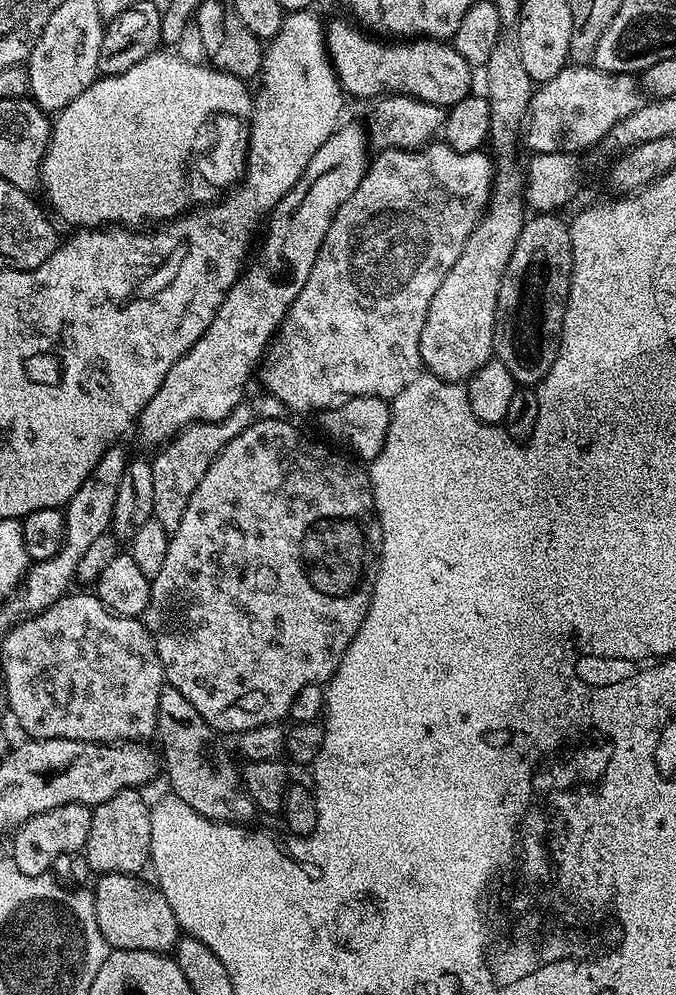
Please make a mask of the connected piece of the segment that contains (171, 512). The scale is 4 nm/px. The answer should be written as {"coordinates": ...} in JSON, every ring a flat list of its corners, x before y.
{"coordinates":[[201,427,187,432,169,451,151,473,152,493,150,494,150,510,152,523,156,524,169,542,178,538,178,530,182,530,182,518,186,514,186,506,190,506,190,498,198,494,210,466,219,456,226,432,223,427]]}

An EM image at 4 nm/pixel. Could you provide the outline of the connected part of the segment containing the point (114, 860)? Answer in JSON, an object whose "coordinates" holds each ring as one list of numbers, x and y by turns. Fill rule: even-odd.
{"coordinates":[[123,792,96,806,94,830,84,843,82,853,92,878,101,881,114,876,138,876,148,867,150,814,147,799,139,792]]}

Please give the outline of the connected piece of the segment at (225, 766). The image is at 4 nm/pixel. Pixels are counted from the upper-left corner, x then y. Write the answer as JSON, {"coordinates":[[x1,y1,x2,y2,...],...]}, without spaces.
{"coordinates":[[165,685,157,695,154,722,156,733,166,753,166,780,191,807,200,809,207,817,250,820,255,814,255,801,242,790,239,769,230,765,218,734,198,715,186,697,172,685]]}

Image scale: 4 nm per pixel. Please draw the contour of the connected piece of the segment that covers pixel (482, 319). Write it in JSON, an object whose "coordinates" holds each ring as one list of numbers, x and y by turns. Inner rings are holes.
{"coordinates":[[500,44,486,58,478,88,487,106,486,138,478,153,484,173,482,193,467,230,460,236,458,254,454,254,446,278,442,278,422,345,423,359,436,371,447,374,462,373,484,347,492,344,492,315,502,274,524,229,525,182,534,153,531,132,539,112,538,85,526,74,522,60,516,60,512,44]]}

